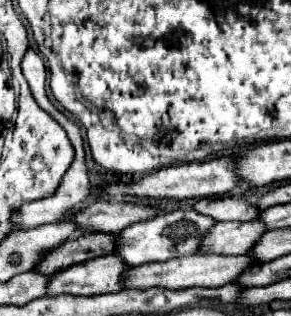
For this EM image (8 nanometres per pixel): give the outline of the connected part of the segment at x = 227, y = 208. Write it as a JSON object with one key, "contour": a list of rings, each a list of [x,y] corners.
{"contour":[[[210,196],[210,198],[200,198],[192,210],[198,214],[210,216],[216,222],[228,222],[228,220],[238,220],[238,222],[248,222],[254,220],[258,210],[252,210],[252,204],[248,204],[244,198],[230,198],[230,196]]]}

